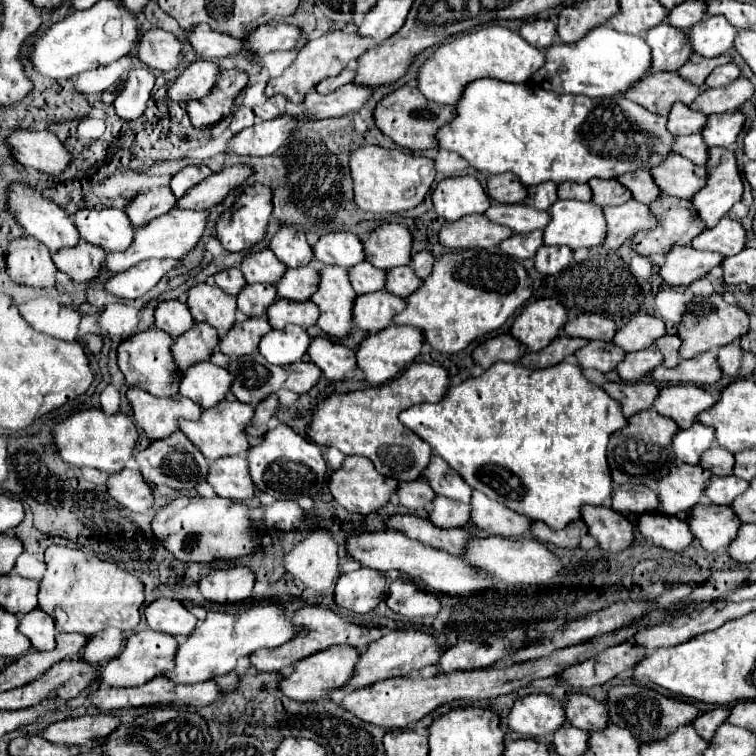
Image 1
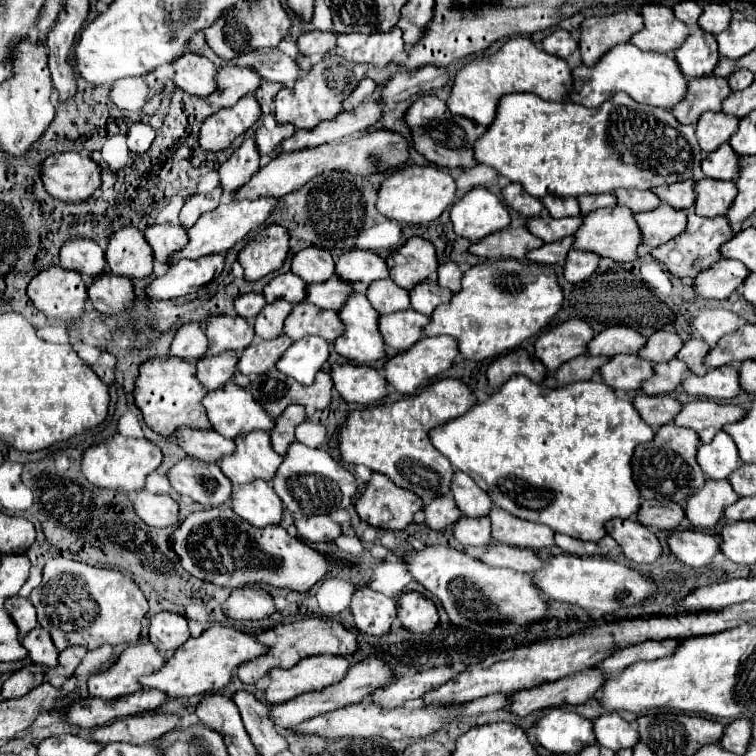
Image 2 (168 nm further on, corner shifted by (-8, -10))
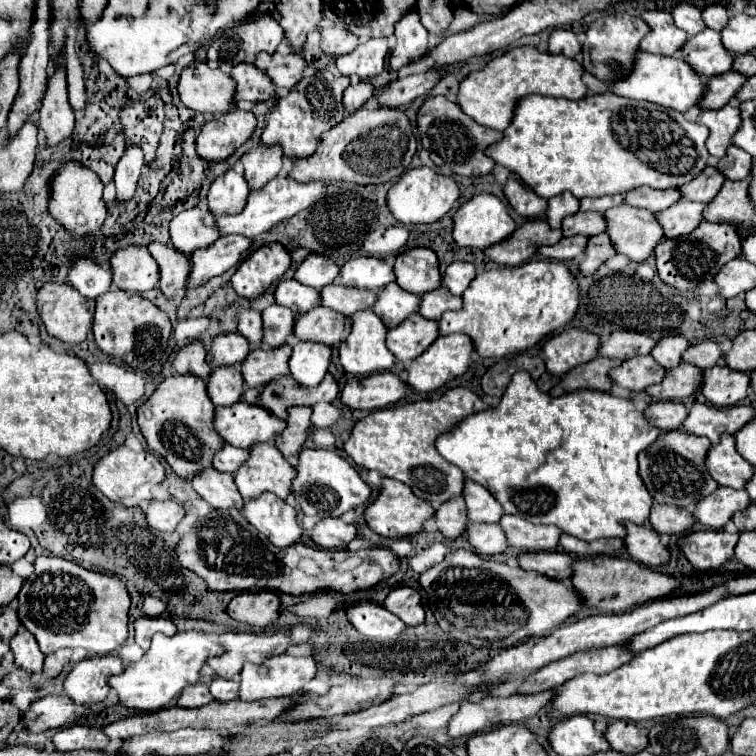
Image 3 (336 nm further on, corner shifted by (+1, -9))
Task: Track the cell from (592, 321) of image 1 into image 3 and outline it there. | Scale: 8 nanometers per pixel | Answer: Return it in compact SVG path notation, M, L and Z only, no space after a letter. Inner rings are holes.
M616 330L606 340L600 342L598 354L608 356L608 358L628 360L628 358L634 358L634 356L648 354L654 348L654 344L656 342L646 334L630 332L630 330Z

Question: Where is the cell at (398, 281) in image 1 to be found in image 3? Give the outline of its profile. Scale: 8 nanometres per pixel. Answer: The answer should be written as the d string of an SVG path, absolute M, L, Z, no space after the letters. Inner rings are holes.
M440 286L440 288L420 296L420 310L418 312L424 318L438 320L442 312L446 312L446 310L460 310L460 308L462 308L462 298L452 296L444 286Z

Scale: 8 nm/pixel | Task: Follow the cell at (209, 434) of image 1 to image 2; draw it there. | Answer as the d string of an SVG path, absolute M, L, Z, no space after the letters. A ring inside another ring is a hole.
M251 431L241 439L235 439L237 451L221 461L221 471L231 479L233 485L245 485L255 479L273 479L283 457L271 447L267 431Z

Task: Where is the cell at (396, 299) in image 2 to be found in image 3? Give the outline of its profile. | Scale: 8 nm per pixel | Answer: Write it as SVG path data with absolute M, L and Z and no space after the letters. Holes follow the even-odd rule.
M390 282L378 294L372 310L382 318L382 322L384 322L386 328L394 328L406 316L410 316L412 312L416 312L418 304L420 304L418 296L402 290L396 282Z

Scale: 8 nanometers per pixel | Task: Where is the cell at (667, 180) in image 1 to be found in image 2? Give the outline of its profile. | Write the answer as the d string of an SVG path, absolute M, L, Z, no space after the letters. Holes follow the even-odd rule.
M709 177L699 179L695 211L701 217L727 215L735 197L737 197L737 185L733 181L717 181L717 179L709 179Z

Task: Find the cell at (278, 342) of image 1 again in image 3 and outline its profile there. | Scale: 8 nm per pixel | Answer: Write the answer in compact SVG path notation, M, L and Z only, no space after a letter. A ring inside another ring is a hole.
M298 342L288 360L290 374L300 386L318 386L330 364L332 350L320 342Z

